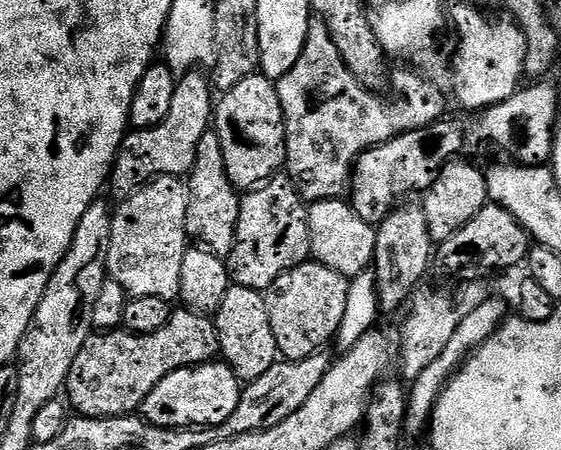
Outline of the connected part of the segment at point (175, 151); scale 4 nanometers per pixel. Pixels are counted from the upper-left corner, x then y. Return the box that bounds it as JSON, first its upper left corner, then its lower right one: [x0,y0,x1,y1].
[111,73,214,188]

